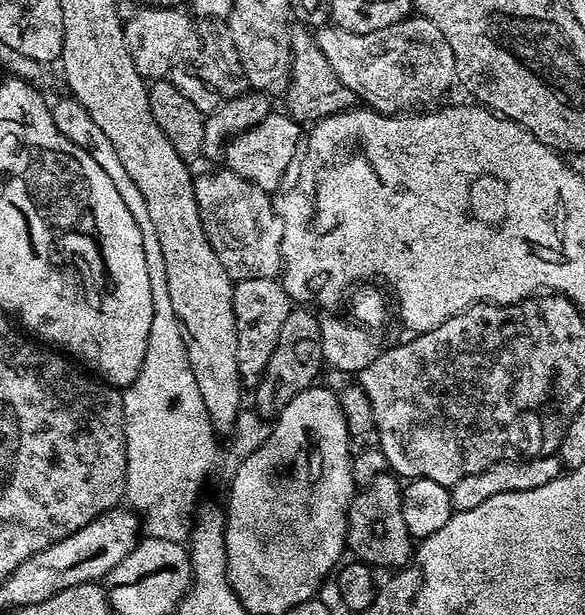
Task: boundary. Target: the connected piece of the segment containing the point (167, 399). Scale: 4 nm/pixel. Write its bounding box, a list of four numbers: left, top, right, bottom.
[51,97,216,543]

